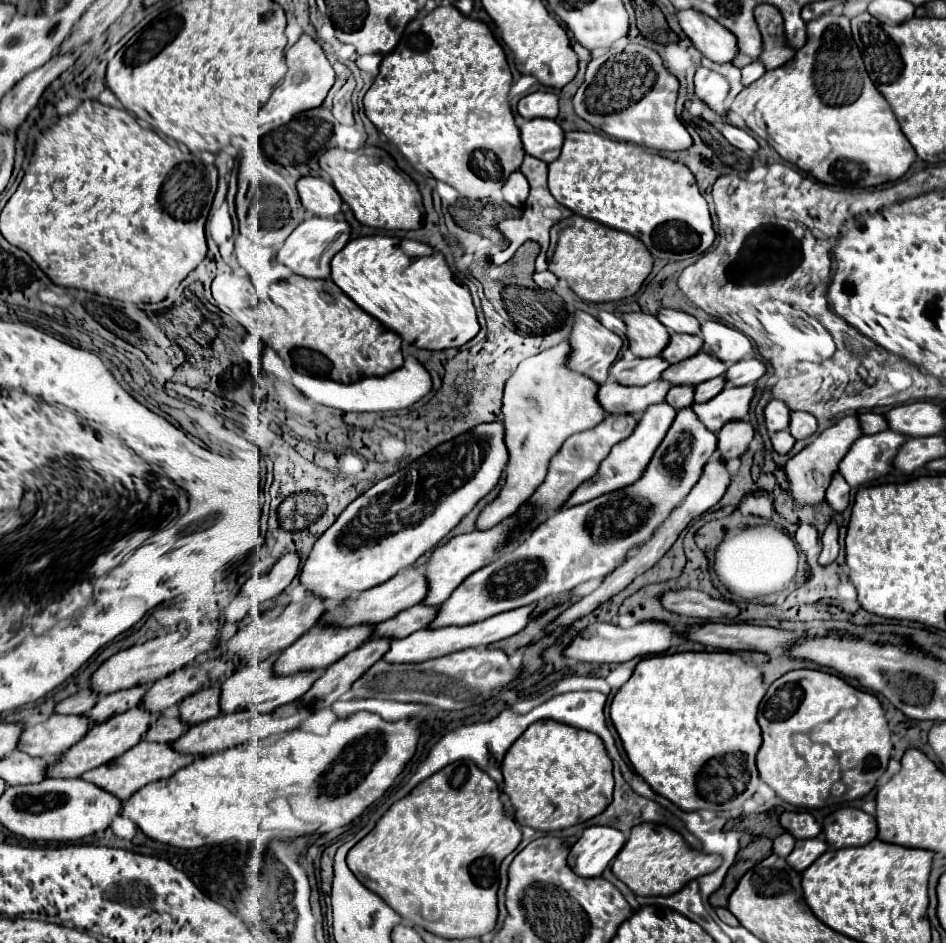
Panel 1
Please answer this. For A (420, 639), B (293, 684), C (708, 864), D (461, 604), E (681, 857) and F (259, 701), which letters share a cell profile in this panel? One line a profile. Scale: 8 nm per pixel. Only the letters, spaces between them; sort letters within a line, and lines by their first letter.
A
B F
C E
D

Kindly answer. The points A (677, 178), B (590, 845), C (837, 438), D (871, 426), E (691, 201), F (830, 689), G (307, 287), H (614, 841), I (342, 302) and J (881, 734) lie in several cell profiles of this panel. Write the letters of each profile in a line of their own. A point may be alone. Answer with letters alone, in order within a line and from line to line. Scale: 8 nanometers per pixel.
A E
B H
C
D
F J
G I

